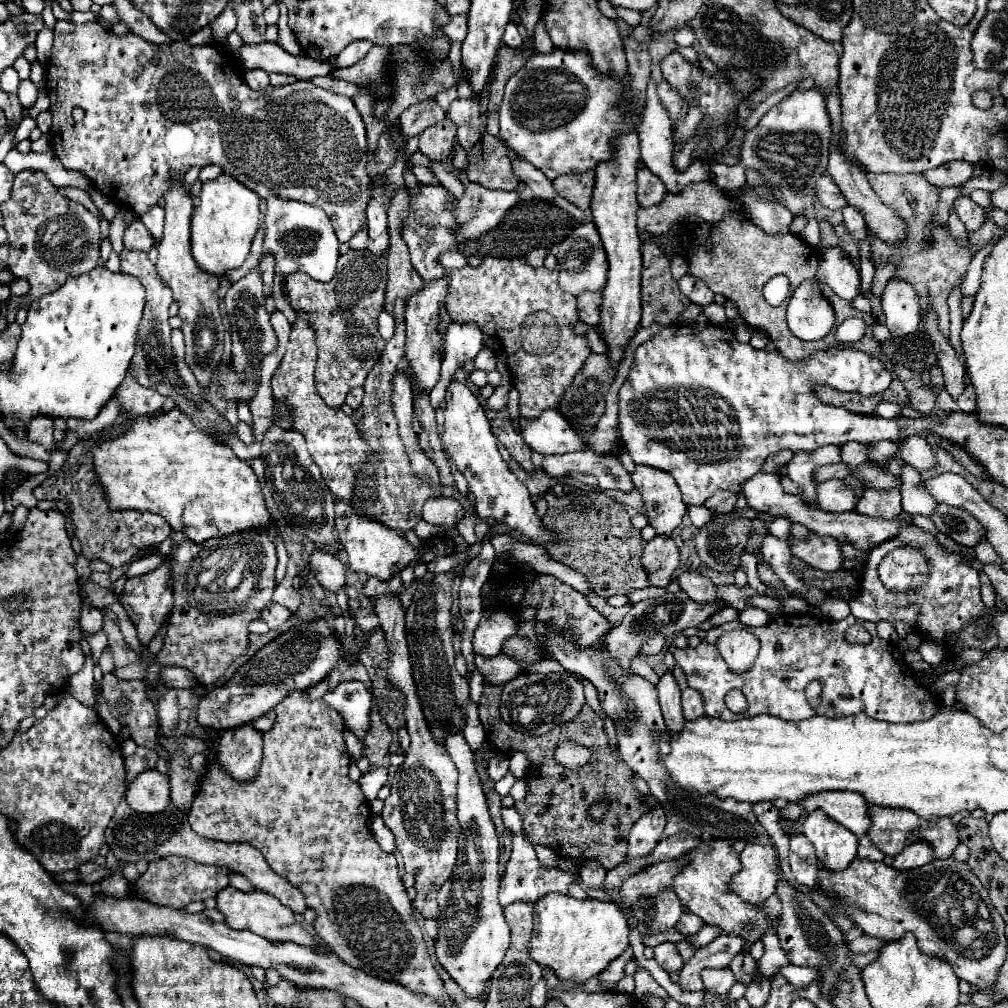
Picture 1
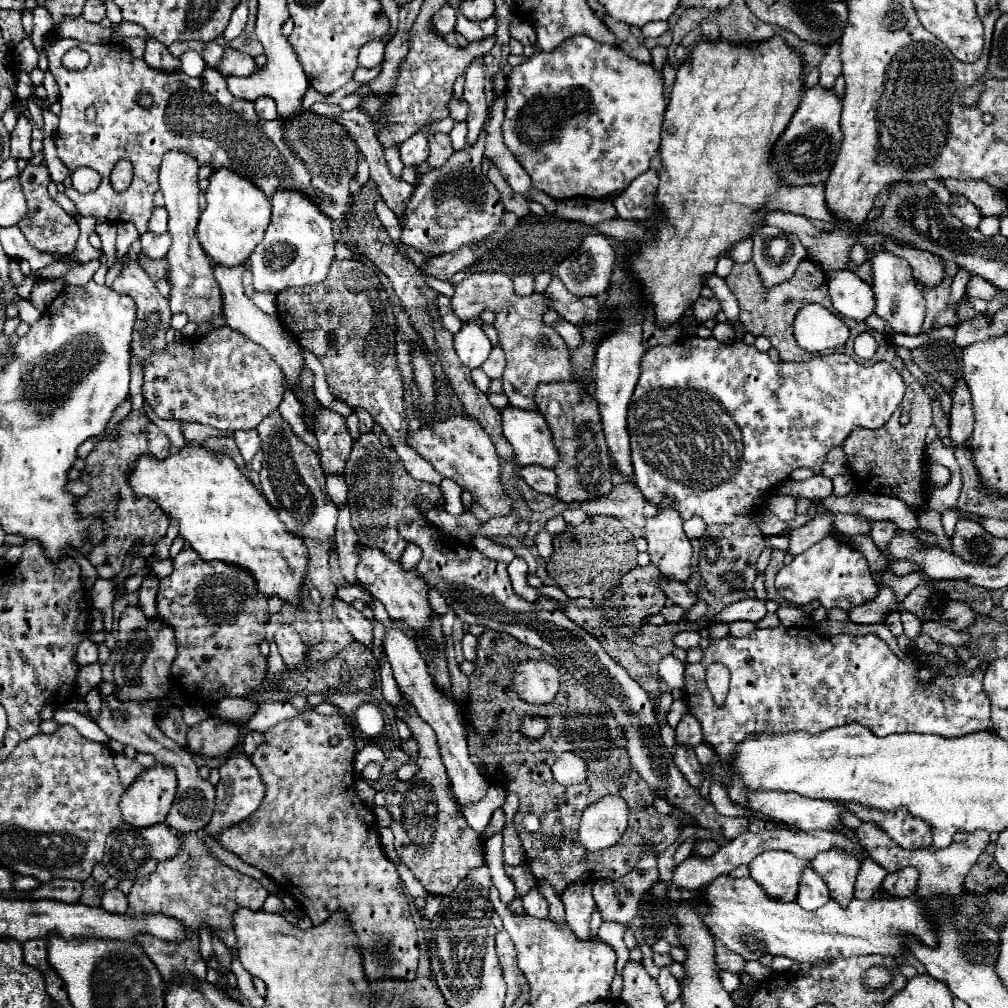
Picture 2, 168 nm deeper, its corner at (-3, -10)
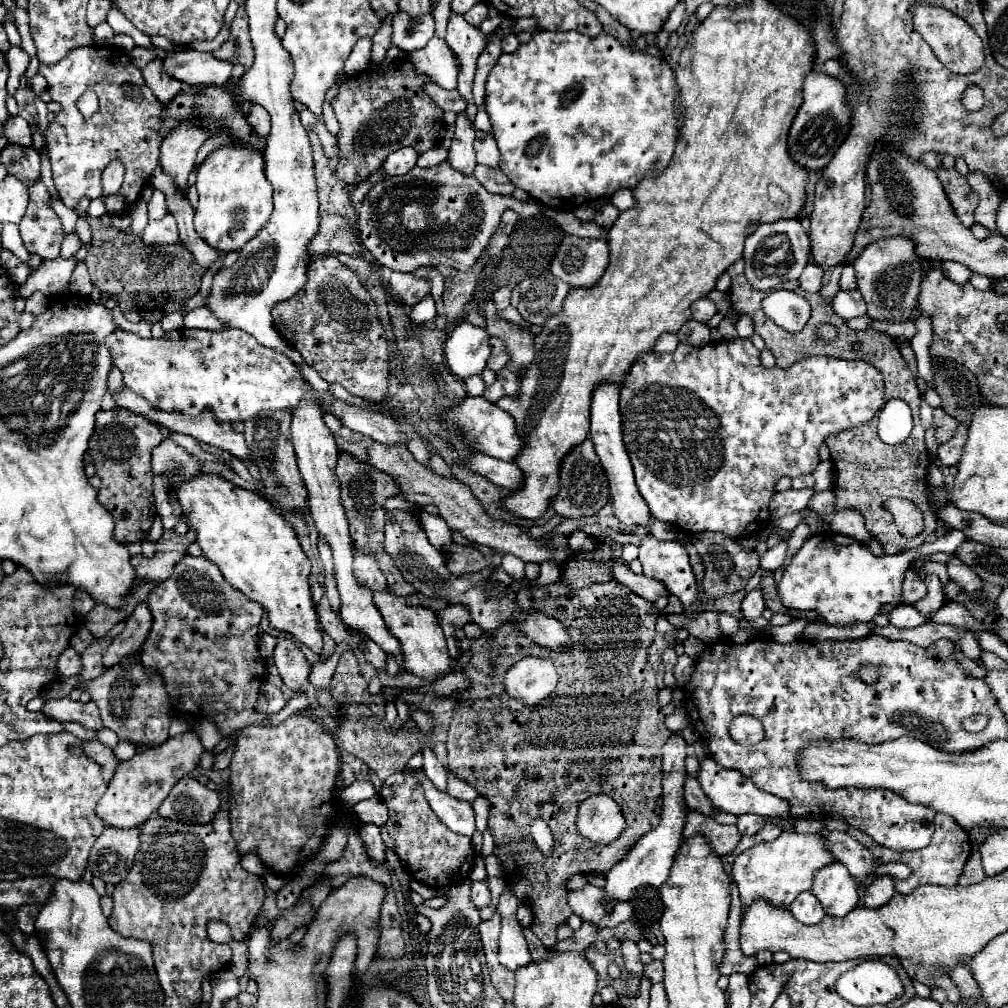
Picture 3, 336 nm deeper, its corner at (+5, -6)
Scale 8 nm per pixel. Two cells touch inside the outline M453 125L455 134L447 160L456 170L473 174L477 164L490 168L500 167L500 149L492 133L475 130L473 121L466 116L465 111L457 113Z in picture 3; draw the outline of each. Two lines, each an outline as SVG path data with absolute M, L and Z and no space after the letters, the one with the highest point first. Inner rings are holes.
M459 111L456 121L454 139L449 146L449 160L452 166L464 174L473 174L477 165L473 143L475 140L475 127L473 121L466 116L465 111Z
M475 130L475 140L473 143L477 164L483 164L490 168L499 168L501 154L496 138L492 133Z

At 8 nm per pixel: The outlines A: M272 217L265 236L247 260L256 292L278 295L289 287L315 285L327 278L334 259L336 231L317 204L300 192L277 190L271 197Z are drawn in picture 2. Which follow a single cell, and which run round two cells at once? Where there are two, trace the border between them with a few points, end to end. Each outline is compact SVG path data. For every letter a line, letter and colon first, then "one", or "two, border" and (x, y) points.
A: one

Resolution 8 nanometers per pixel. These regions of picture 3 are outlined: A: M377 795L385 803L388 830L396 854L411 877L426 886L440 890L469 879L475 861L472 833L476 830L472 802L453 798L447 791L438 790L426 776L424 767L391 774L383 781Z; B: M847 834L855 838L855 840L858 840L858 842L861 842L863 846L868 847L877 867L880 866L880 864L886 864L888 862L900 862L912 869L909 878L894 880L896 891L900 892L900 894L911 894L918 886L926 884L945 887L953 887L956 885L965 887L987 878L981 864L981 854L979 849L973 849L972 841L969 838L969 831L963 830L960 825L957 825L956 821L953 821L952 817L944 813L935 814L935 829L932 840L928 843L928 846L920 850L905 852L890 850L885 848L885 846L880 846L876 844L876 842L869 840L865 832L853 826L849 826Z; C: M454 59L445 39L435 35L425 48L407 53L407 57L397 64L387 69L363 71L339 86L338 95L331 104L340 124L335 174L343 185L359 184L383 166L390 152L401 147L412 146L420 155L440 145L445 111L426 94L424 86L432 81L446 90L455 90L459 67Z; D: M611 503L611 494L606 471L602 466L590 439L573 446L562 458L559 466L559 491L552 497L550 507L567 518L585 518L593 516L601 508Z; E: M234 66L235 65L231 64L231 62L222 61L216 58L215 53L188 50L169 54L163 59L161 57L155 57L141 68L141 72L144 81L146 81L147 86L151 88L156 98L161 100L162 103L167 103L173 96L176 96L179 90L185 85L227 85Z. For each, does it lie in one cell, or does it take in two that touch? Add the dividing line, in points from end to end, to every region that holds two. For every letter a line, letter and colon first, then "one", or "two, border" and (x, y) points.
A: two, border (403, 773), (409, 773), (417, 780), (429, 806), (443, 823), (458, 833), (470, 836)
B: two, border (973, 849), (963, 865), (957, 880), (958, 884)
C: two, border (406, 57), (420, 73), (424, 73), (431, 80)
D: one
E: two, border (163, 59), (163, 68), (166, 72), (184, 85)

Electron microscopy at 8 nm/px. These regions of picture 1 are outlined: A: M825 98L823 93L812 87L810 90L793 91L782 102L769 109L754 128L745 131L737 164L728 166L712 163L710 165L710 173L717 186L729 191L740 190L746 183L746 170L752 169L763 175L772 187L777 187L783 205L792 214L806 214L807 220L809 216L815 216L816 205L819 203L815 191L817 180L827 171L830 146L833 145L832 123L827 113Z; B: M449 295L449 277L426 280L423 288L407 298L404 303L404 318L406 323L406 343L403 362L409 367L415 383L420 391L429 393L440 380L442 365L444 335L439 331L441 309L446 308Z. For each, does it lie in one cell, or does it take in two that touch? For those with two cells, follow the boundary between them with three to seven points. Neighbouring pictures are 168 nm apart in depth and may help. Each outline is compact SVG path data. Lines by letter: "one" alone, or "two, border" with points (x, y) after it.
A: one
B: one

